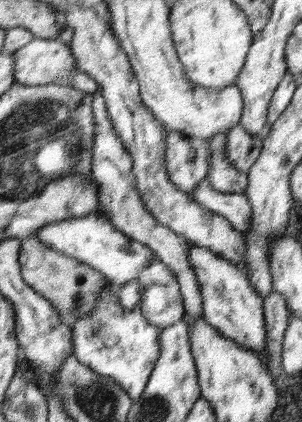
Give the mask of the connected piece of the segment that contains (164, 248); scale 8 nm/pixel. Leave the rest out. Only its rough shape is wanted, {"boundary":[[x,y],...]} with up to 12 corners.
{"boundary":[[92,95],[92,177],[121,233],[177,278],[183,319],[204,312],[190,242],[149,213],[104,95]]}

